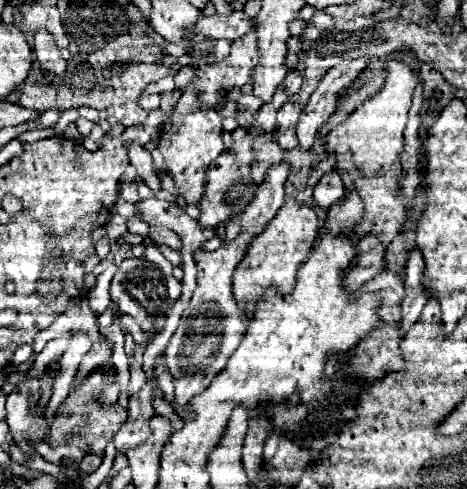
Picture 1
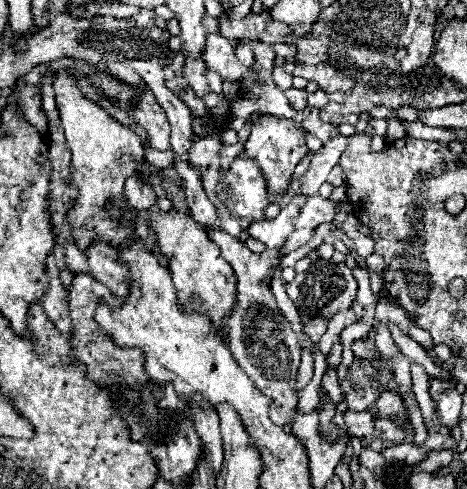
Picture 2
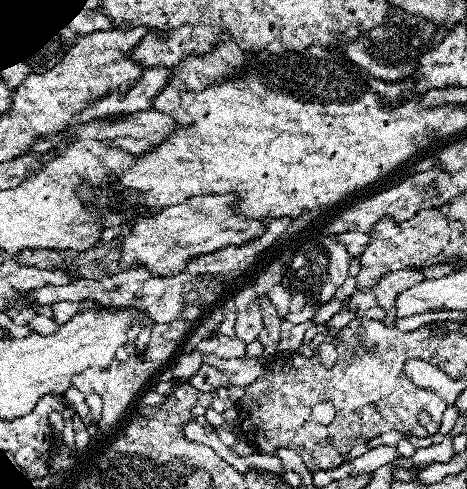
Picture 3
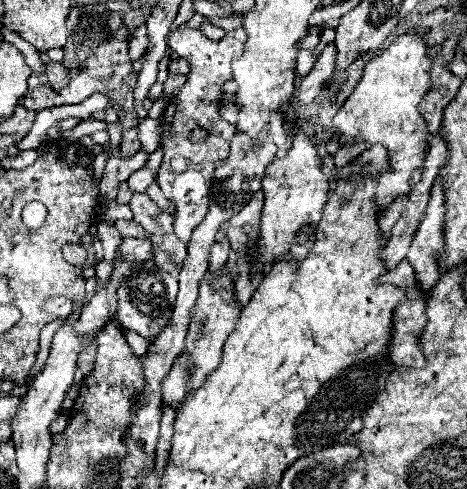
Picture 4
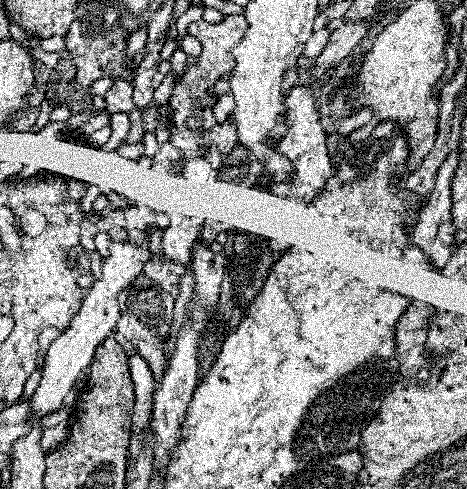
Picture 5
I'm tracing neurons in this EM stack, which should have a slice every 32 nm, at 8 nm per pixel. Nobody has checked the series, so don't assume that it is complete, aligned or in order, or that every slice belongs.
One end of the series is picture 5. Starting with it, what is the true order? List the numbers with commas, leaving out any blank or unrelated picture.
5, 4, 3, 1, 2

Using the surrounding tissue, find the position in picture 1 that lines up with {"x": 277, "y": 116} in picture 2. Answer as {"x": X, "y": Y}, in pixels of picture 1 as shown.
{"x": 189, "y": 116}

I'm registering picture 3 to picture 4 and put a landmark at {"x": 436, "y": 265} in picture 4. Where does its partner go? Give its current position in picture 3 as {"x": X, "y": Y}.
{"x": 134, "y": 78}

